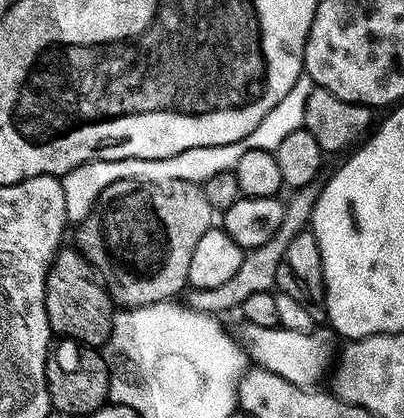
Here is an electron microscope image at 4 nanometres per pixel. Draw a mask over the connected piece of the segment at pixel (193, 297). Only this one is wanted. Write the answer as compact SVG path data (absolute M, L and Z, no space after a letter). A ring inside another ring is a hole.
M319 182L297 188L291 194L293 196L285 202L282 223L278 227L278 232L274 233L274 237L270 237L270 241L266 241L266 245L247 252L242 265L238 265L238 273L234 273L234 277L230 277L230 281L217 285L215 289L189 290L188 299L186 299L187 306L194 311L201 311L204 315L219 316L220 311L232 311L235 307L236 310L243 308L246 297L252 296L253 293L272 291L276 287L278 261L282 261L282 253L286 253L286 245L290 245L290 241L294 241L294 237L309 226L313 207L320 195L320 188Z

